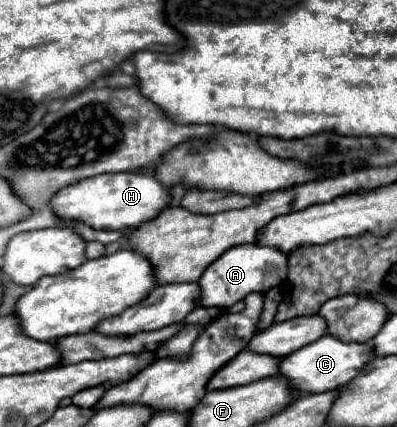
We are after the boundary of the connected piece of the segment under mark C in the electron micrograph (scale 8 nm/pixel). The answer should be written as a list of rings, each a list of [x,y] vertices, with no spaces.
[[[325,334],[315,344],[307,344],[299,352],[293,352],[283,358],[281,362],[281,376],[285,376],[291,386],[299,388],[301,392],[317,394],[327,390],[337,390],[343,384],[349,384],[369,362],[371,362],[371,344],[367,342],[341,342],[339,338]]]

